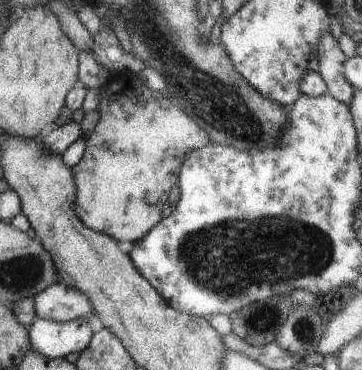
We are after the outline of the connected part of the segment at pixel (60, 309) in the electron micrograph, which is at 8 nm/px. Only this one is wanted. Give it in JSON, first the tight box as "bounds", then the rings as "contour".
{"bounds":[32,283,95,322],"contour":[[[61,283],[47,286],[32,298],[35,315],[46,320],[69,322],[75,318],[95,322],[93,306],[87,296]]]}

